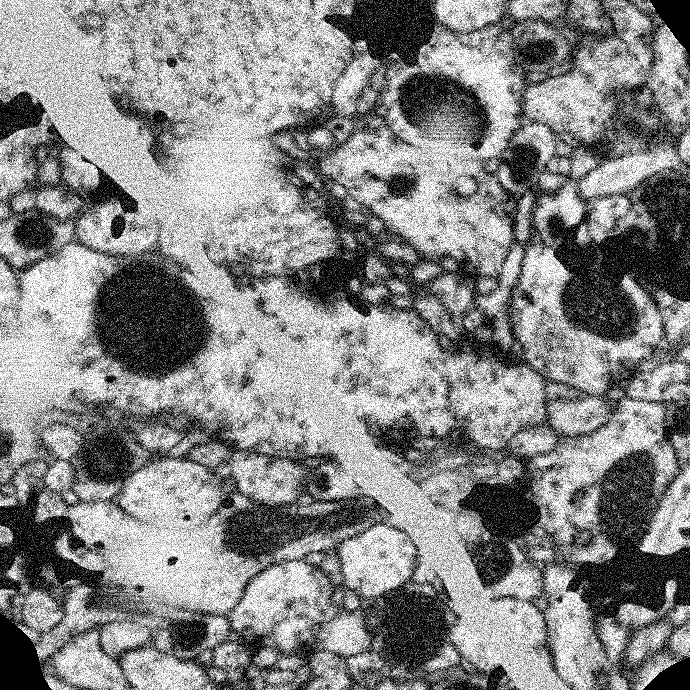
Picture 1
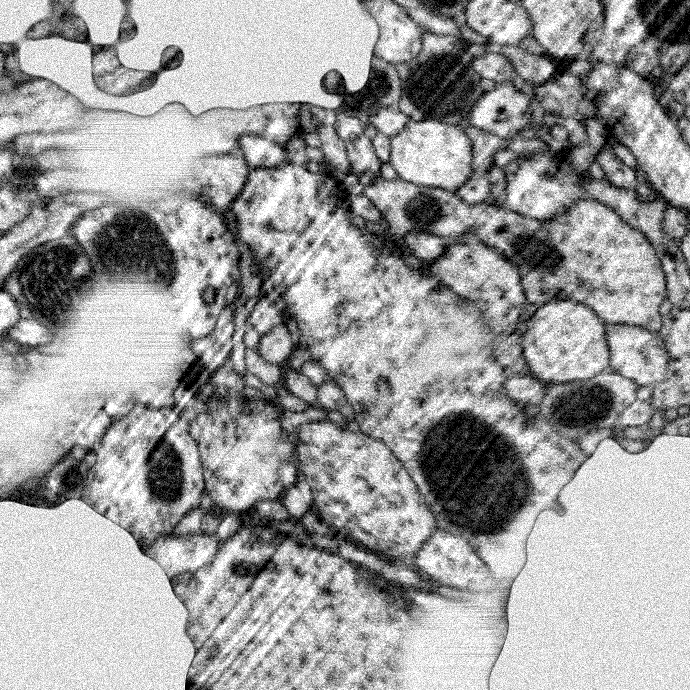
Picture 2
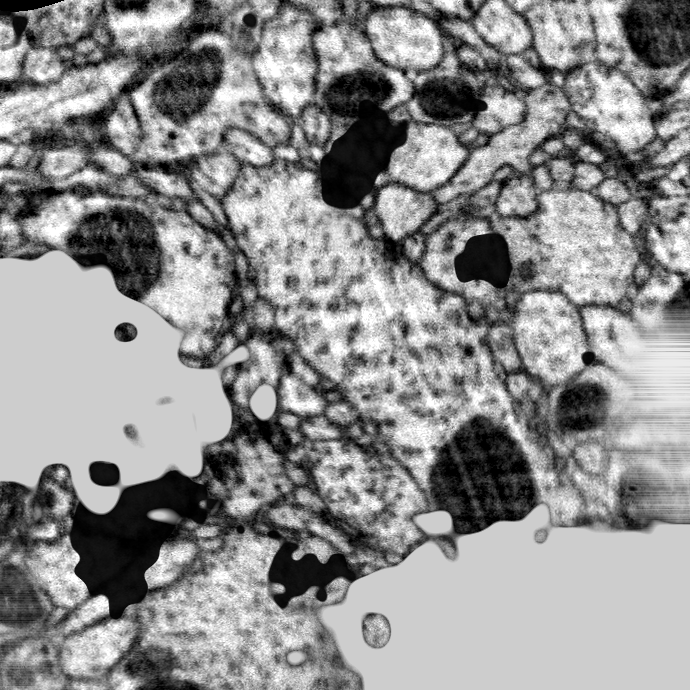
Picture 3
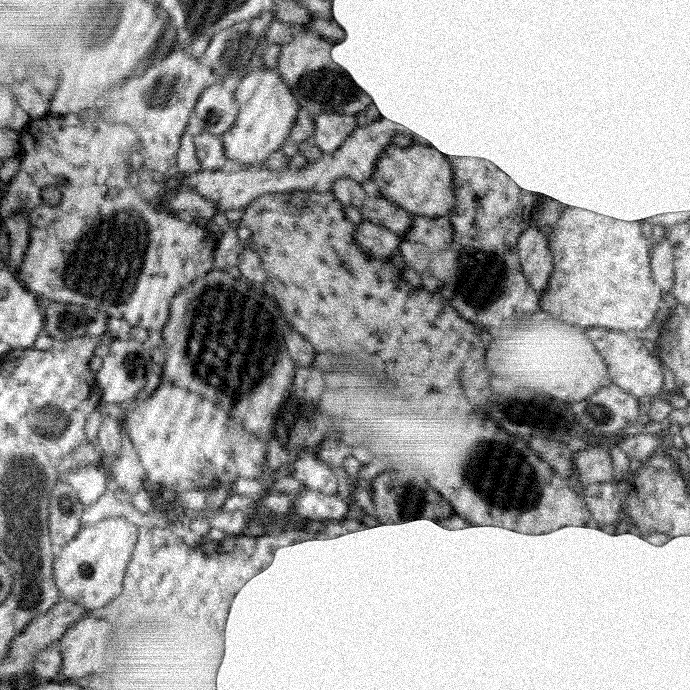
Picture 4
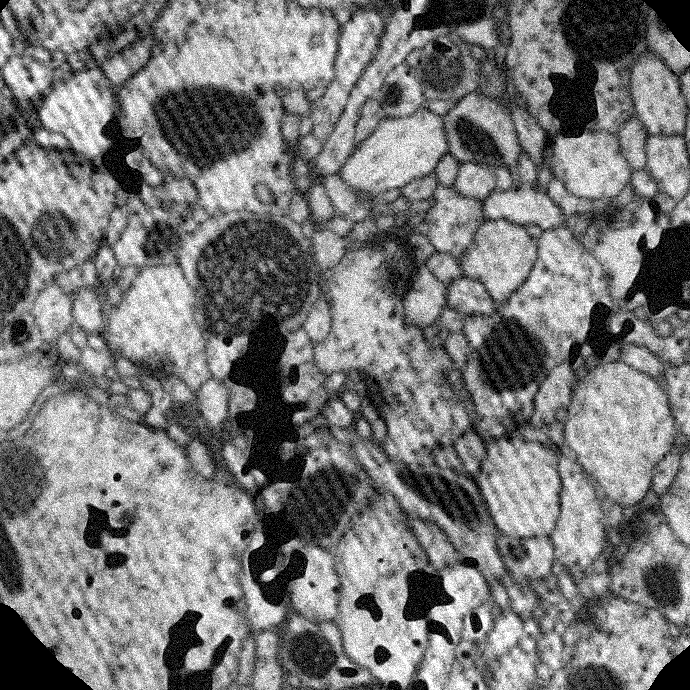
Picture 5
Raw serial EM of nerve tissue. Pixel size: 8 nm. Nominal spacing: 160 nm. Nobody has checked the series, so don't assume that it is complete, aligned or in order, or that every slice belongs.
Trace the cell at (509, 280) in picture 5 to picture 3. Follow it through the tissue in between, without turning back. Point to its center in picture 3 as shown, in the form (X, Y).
(426, 157)

